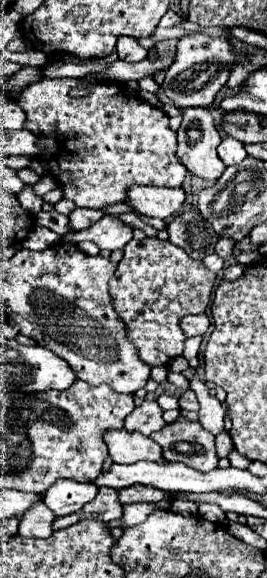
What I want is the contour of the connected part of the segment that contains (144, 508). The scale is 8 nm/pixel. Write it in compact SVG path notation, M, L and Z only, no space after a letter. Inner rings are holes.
M132 503L132 505L124 505L124 525L132 527L132 525L140 525L142 521L146 521L146 517L150 513L154 513L154 509L158 509L158 505L154 503Z

